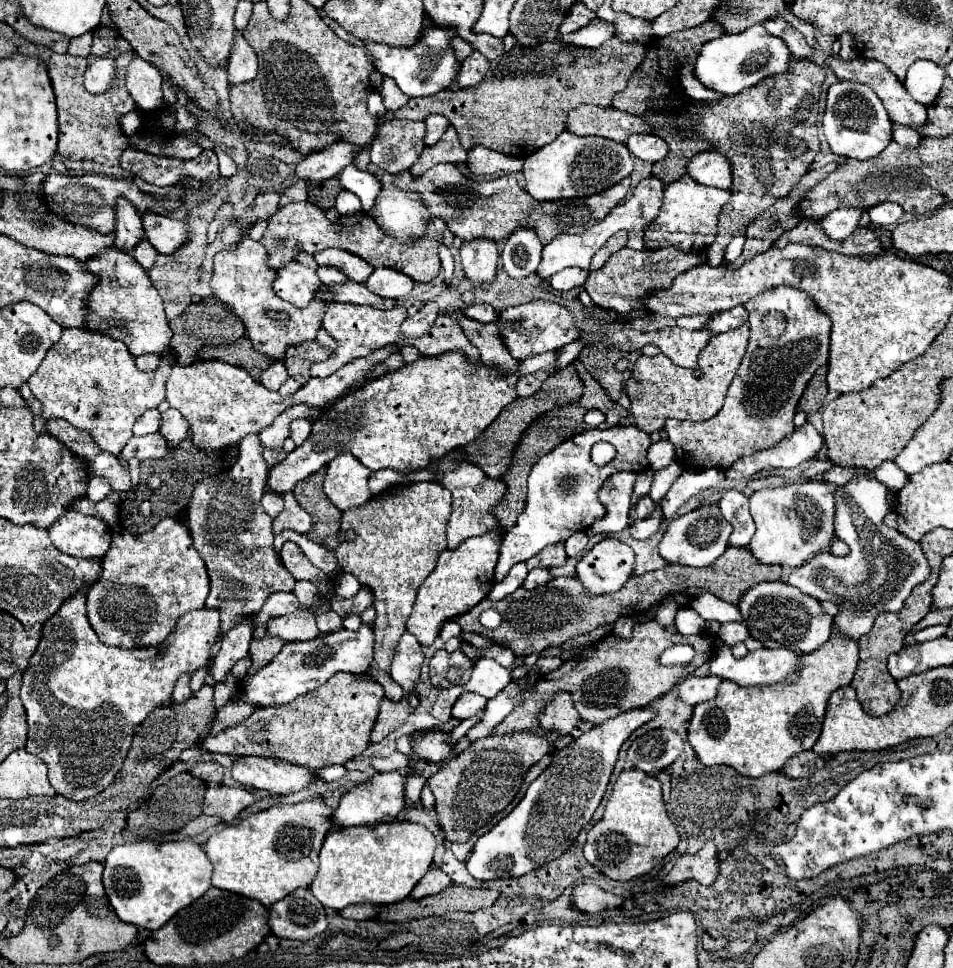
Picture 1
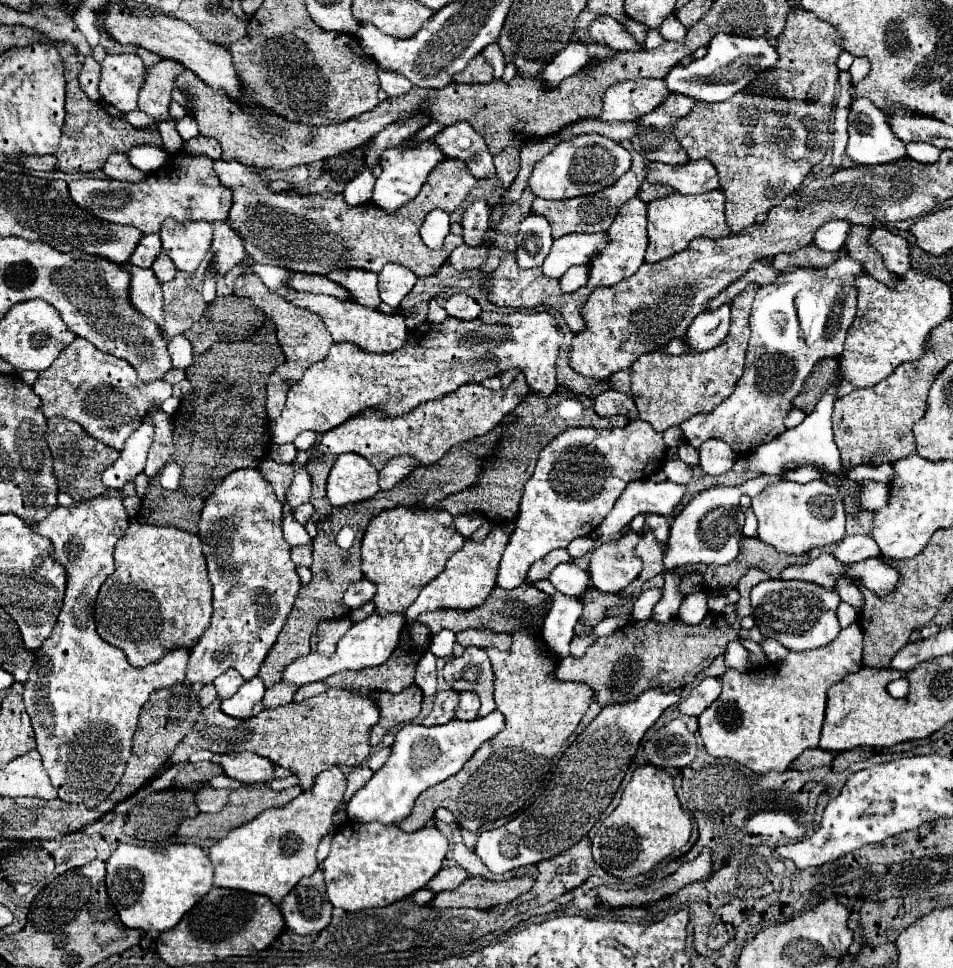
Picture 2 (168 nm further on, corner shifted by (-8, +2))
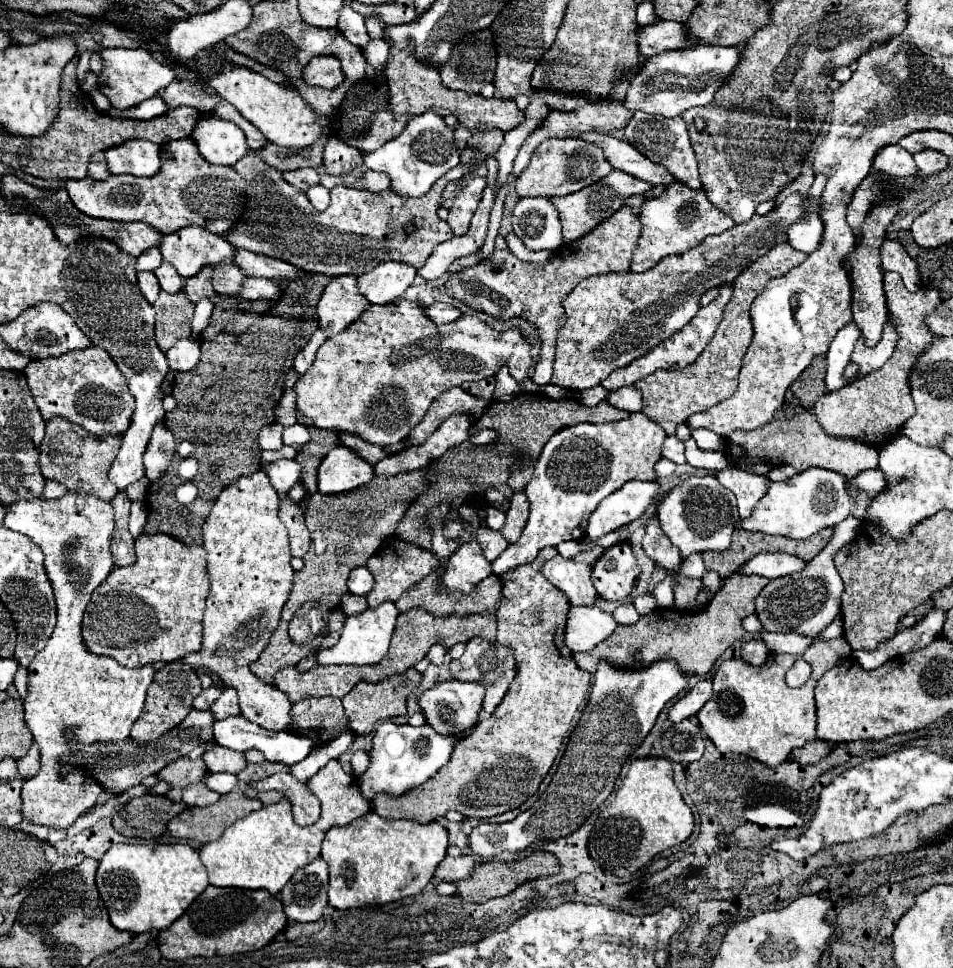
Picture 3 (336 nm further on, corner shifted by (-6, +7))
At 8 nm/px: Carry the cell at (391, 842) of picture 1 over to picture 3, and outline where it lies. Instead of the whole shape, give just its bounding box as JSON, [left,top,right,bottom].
[322,811,446,909]

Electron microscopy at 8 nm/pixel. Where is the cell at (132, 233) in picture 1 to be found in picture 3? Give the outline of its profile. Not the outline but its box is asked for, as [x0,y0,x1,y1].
[136,247,162,271]

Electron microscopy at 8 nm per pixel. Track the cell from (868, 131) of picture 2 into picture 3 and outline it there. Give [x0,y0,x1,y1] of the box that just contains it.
[872,145,918,177]

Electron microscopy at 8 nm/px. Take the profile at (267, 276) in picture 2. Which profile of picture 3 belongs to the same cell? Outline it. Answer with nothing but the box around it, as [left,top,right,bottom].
[160,225,236,279]

